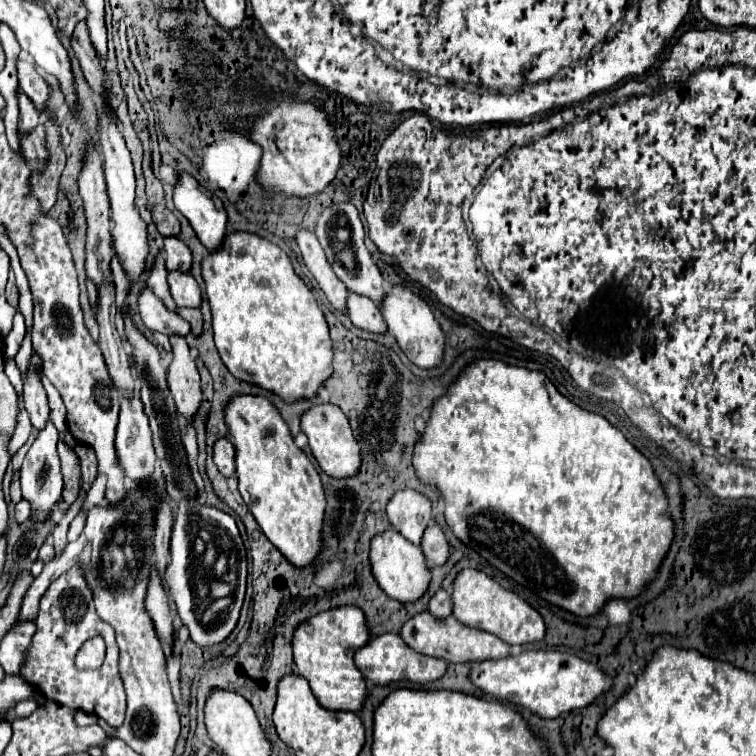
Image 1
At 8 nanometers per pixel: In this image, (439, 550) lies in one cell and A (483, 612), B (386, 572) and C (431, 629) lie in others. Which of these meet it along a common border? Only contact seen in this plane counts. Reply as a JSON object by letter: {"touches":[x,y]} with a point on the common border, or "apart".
{"A":"apart","B":{"touches":[424,557]},"C":"apart"}

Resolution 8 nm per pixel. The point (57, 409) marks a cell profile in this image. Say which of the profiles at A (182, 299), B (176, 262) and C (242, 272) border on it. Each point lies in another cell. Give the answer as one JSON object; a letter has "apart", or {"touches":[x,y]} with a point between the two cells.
{"A":"apart","B":"apart","C":"apart"}

